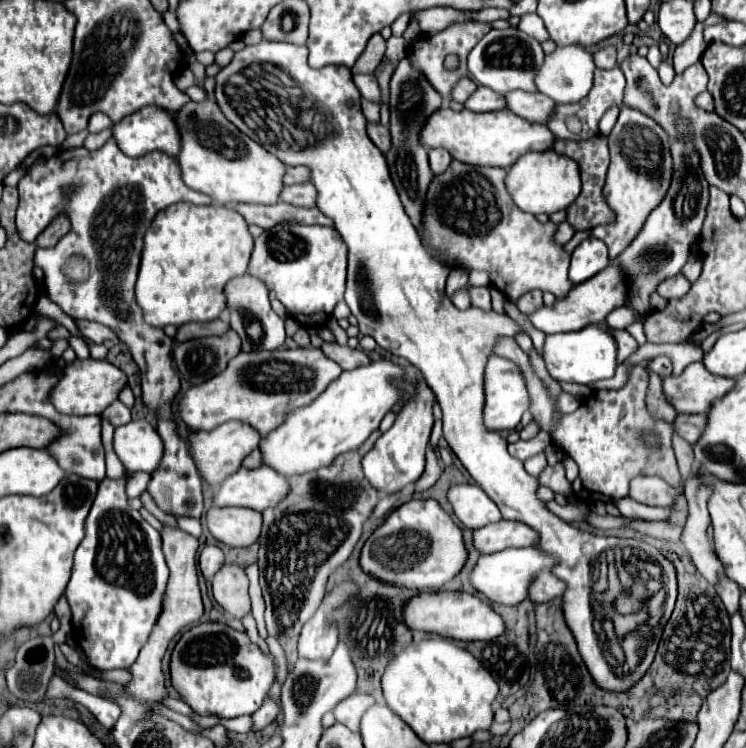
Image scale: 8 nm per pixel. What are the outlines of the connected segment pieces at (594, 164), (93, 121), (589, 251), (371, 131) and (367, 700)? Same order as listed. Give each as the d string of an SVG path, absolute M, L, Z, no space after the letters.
M602 135L594 136L592 139L584 139L584 141L570 141L570 139L566 139L566 141L556 141L556 143L554 143L554 151L556 151L556 153L562 153L562 155L566 155L566 157L570 157L570 159L574 159L574 161L578 163L580 175L582 175L582 193L580 193L578 199L576 199L572 205L568 205L568 209L566 209L566 221L568 221L574 229L564 221L564 223L558 225L558 229L556 229L556 233L554 233L554 243L556 243L556 245L564 245L564 243L568 243L568 241L572 239L574 231L586 231L586 229L594 229L594 227L598 227L598 225L602 225L602 223L614 223L614 221L616 221L616 215L614 215L614 211L608 207L608 203L606 203L606 199L604 199L604 193L602 193L606 181L606 169L608 169L610 164L610 152L607 137Z
M98 111L98 113L92 113L92 117L90 117L90 121L88 121L88 131L90 131L90 133L100 133L100 131L112 127L112 125L114 125L112 119L110 119L106 113Z
M584 239L572 253L570 263L570 281L574 285L594 277L602 269L606 269L610 263L608 247L600 239Z
M368 121L368 135L370 135L372 143L378 149L382 149L384 153L388 151L388 147L390 147L390 131L386 127L382 127L380 123L370 123Z
M354 693L336 705L334 717L338 723L346 725L350 731L358 731L360 729L360 717L366 711L366 707L370 707L370 703L374 703L372 695Z

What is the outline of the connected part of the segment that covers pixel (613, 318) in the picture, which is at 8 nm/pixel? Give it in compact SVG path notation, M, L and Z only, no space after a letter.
M618 307L606 315L606 325L610 329L626 329L630 325L630 319L634 319L634 315L630 315L626 307Z

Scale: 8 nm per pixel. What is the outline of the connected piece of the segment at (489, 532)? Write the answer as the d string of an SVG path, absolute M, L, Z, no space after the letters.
M502 519L498 523L474 531L474 547L480 553L498 553L508 547L532 547L538 541L540 535L532 527L508 519Z

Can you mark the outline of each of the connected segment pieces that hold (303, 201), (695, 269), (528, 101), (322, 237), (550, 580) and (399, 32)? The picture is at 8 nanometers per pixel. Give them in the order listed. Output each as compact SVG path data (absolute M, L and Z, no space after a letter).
M302 183L302 185L292 185L292 187L284 187L280 193L280 199L284 203L296 205L296 207L314 207L314 185L310 183Z
M691 253L688 263L683 267L682 273L686 275L690 281L694 281L694 279L698 279L698 275L701 274L702 271L702 262L698 259L699 257L695 253Z
M510 91L504 95L506 105L516 115L528 119L546 123L546 115L554 109L554 101L542 93L528 93L528 91Z
M276 225L254 239L248 271L266 279L266 285L300 325L324 325L336 303L344 299L346 245L334 227Z
M542 571L540 579L534 579L534 587L530 587L530 599L540 605L540 603L548 603L554 597L562 597L566 591L566 583L562 579L558 579L554 573L550 571Z
M406 11L404 15L400 15L400 17L392 23L392 35L394 35L394 37L402 37L402 35L404 35L404 31L406 31L406 27L408 27L408 23L410 23L410 15L412 15L412 11Z

